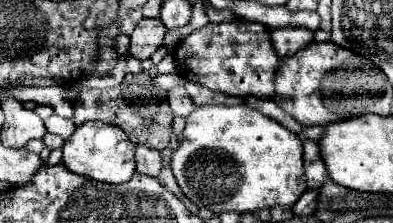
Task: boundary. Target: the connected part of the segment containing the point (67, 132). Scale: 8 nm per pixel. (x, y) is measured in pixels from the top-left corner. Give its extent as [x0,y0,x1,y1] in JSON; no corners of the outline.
[44,115,76,139]

